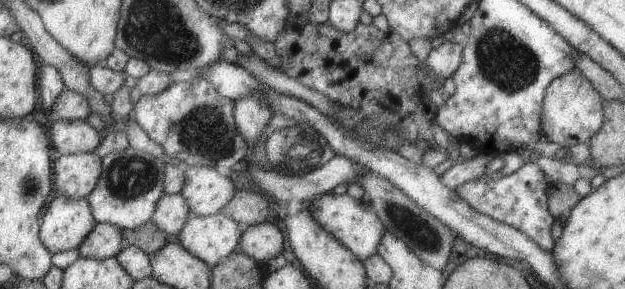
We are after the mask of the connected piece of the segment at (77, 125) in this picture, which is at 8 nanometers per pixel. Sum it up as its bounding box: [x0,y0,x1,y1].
[50,119,101,155]

